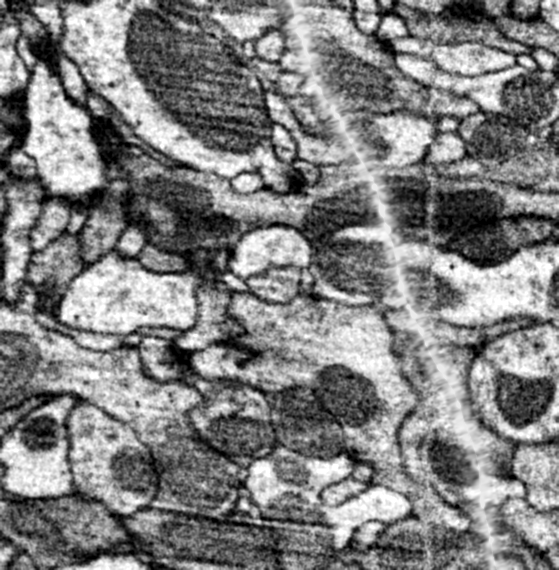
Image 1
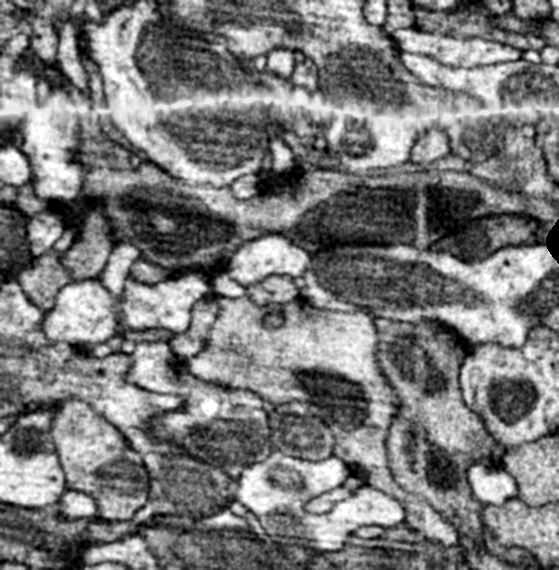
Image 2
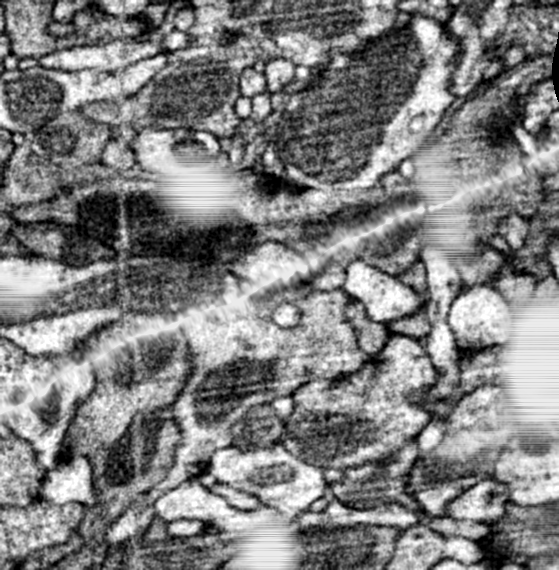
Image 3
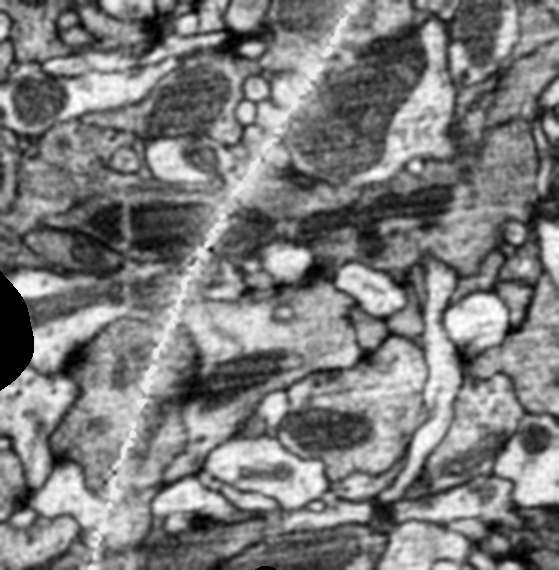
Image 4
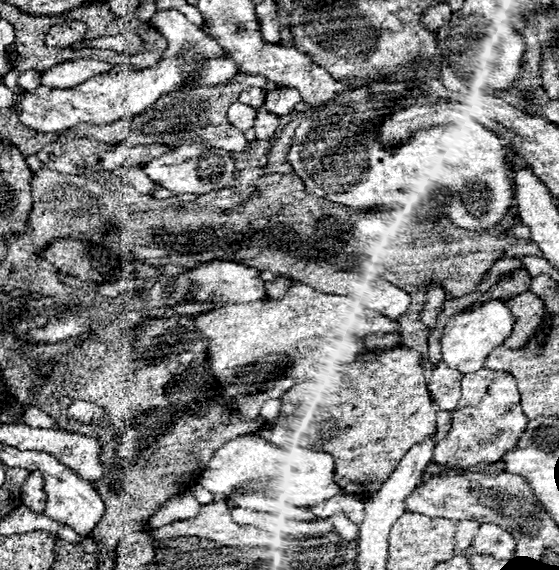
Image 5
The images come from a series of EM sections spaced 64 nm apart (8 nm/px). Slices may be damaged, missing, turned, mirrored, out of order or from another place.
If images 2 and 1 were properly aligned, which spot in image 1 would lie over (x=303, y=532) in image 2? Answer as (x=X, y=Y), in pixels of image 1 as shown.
(x=309, y=525)

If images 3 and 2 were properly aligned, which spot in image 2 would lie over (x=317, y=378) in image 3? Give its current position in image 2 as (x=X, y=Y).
(x=240, y=383)

